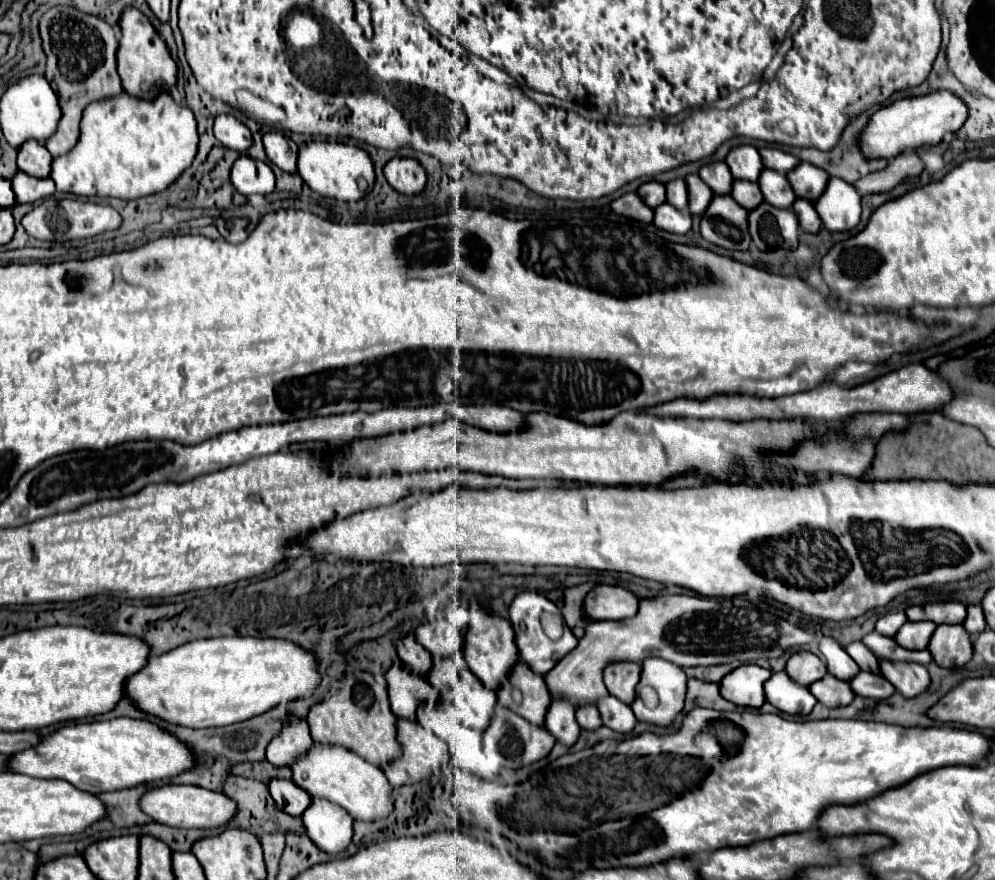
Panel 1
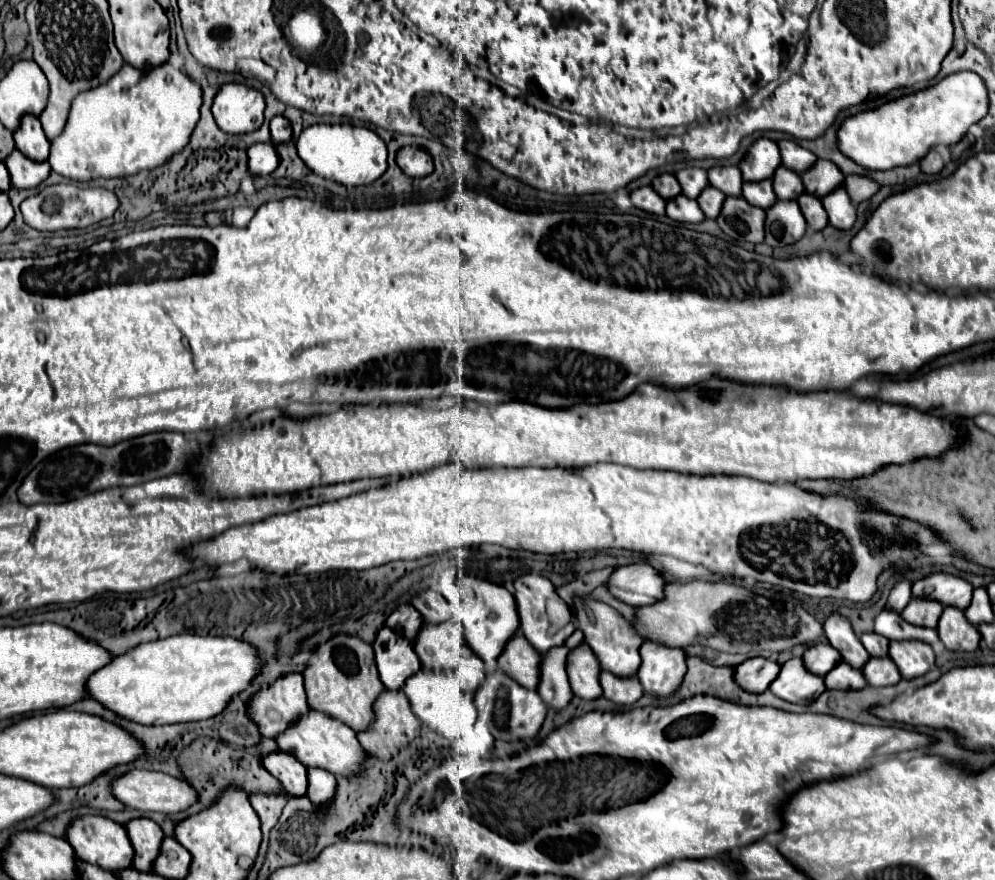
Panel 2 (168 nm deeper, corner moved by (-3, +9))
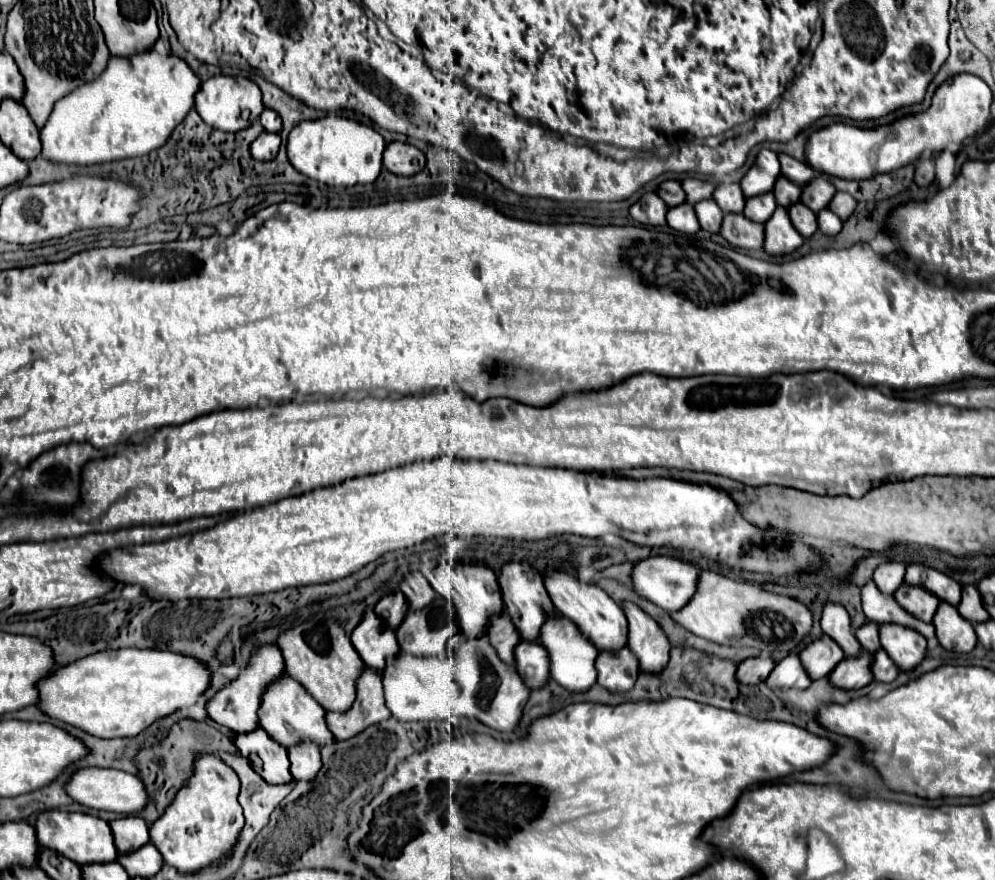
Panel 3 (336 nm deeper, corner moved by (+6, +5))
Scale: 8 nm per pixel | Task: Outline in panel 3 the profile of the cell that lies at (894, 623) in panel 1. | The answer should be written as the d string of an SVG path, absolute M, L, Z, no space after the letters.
M883 563L875 569L873 581L885 595L893 595L901 585L903 585L903 575L905 575L905 565L903 563Z

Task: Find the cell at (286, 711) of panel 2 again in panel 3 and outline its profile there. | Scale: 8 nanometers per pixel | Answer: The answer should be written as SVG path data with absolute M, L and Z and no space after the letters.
M265 645L261 647L245 667L245 671L223 691L219 691L209 703L207 703L207 713L213 721L233 729L235 733L251 733L259 727L259 707L261 707L261 697L267 691L267 687L277 681L285 673L285 661L275 645Z

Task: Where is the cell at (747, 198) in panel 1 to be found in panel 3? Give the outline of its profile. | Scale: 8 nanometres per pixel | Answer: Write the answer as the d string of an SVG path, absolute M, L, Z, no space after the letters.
M763 193L763 195L757 195L757 197L749 197L745 201L743 215L749 217L751 221L765 223L773 215L773 209L775 207L777 207L777 203L775 203L773 193Z

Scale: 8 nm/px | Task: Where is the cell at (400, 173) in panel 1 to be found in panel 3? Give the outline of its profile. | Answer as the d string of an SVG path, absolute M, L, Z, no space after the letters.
M389 143L383 153L383 165L401 177L417 175L425 167L425 155L413 145L407 143Z

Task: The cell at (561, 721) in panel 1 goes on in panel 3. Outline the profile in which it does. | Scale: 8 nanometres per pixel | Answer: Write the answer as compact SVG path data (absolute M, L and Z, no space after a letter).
M521 641L515 649L515 661L517 661L517 671L523 677L523 683L531 691L537 691L549 683L551 663L549 663L549 653L541 643Z

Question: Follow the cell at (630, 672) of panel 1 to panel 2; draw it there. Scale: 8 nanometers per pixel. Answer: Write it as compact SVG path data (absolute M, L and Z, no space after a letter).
M574 597L574 611L578 617L578 629L584 633L584 641L592 647L592 651L598 655L602 669L616 673L618 677L634 675L640 667L640 645L642 637L634 633L630 621L626 621L614 607L608 603L596 601L592 597Z

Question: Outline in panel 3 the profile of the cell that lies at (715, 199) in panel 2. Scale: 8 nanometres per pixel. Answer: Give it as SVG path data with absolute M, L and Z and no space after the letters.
M713 199L697 203L695 205L695 213L697 213L697 219L701 223L701 229L711 231L711 233L719 233L723 211L719 209L719 205Z

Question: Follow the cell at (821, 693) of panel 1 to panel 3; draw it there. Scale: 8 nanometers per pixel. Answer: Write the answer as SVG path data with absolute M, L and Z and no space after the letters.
M859 653L855 659L843 659L837 663L837 667L829 673L831 685L837 685L839 689L861 689L871 683L871 655Z

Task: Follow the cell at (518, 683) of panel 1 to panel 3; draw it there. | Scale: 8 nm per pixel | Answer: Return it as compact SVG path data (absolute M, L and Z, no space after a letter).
M503 611L501 617L493 617L491 627L489 627L489 641L493 649L497 651L499 659L511 667L515 667L515 647L521 643L521 637L517 629L513 629L513 623L509 621L509 615Z

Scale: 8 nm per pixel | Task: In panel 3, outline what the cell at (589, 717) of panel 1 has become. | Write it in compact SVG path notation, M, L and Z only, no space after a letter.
M563 615L551 617L551 621L545 623L541 629L541 645L549 651L551 657L551 679L555 679L563 689L571 693L583 693L595 685L595 659L599 651L575 629L575 625L569 619L565 619Z

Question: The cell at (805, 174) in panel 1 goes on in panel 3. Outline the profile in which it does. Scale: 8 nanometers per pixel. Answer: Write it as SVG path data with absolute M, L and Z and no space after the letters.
M815 177L807 185L803 185L801 203L807 205L813 213L819 213L821 209L825 209L829 205L833 195L835 195L835 187L829 183L829 179Z

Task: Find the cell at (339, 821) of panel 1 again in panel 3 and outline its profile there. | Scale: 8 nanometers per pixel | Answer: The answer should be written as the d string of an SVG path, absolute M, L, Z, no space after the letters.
M295 745L289 749L289 761L291 761L291 775L297 781L311 781L317 777L321 769L321 757L319 749L315 745Z

